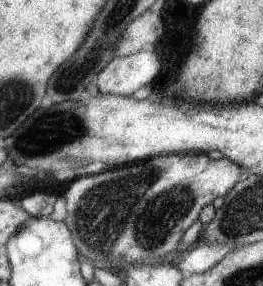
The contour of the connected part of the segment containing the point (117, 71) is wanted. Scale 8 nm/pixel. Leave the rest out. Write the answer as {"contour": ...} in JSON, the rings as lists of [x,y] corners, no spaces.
{"contour":[[[141,50],[138,53],[115,57],[97,77],[99,93],[131,97],[137,88],[149,84],[161,70],[155,54]]]}

